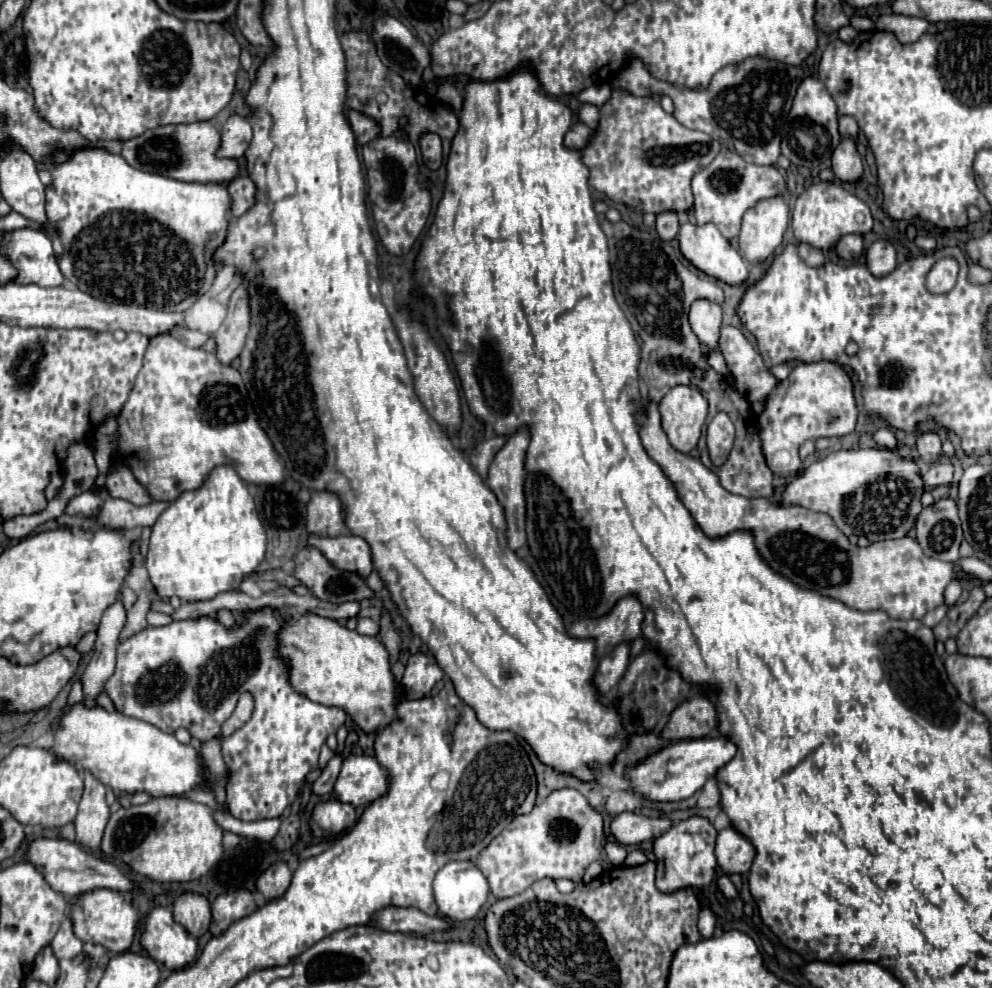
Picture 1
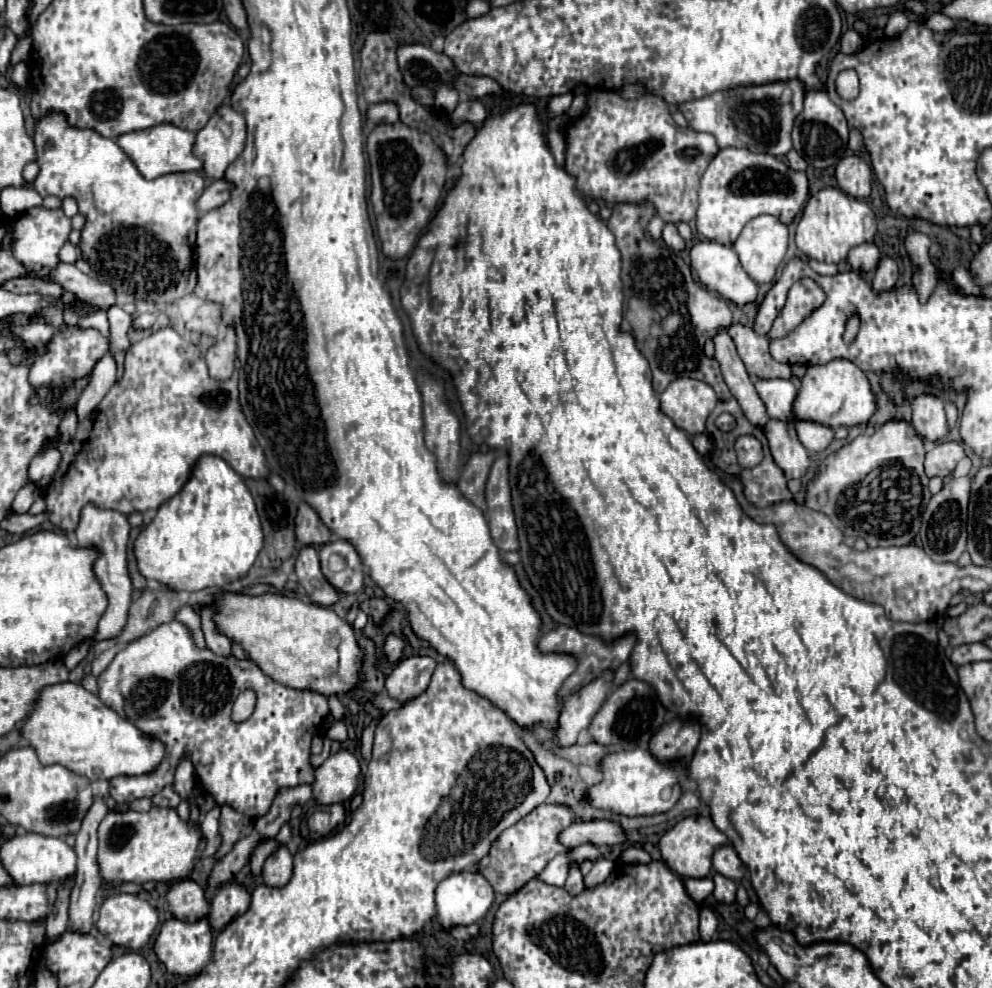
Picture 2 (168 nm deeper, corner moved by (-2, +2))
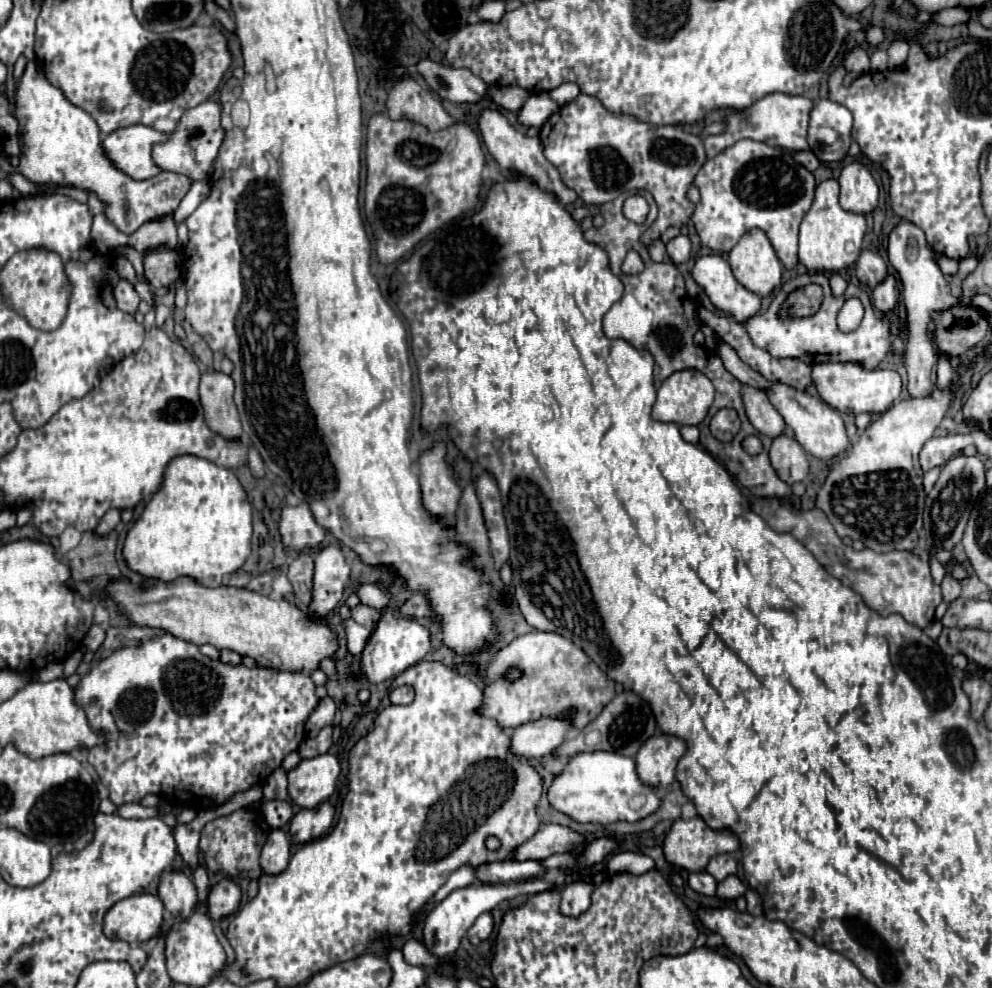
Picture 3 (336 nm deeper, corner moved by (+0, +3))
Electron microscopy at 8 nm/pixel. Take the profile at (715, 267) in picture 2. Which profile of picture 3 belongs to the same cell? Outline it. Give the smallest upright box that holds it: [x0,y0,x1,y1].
[692,255,760,323]

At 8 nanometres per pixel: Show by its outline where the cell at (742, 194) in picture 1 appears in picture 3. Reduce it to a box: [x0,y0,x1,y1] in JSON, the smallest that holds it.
[692,139,816,269]

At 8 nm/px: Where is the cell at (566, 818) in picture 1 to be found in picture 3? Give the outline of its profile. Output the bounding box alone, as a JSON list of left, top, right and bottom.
[560,872,606,917]

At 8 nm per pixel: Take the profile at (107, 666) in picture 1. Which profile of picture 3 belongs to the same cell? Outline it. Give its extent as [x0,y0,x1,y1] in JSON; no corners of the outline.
[96,509,120,533]

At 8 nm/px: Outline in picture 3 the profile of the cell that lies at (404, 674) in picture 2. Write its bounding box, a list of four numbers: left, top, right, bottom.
[390,685,414,705]

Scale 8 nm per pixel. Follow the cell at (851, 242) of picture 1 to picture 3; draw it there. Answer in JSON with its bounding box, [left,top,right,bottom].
[856,251,888,289]

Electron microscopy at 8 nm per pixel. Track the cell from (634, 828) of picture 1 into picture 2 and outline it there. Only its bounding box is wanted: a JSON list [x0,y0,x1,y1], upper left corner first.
[560,820,628,848]

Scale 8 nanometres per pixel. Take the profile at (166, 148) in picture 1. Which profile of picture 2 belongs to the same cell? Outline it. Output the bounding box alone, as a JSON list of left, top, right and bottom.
[118,124,202,180]

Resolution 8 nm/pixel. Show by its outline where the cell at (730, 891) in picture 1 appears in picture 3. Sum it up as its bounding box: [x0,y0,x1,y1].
[716,875,746,899]

